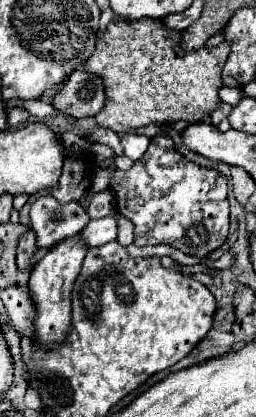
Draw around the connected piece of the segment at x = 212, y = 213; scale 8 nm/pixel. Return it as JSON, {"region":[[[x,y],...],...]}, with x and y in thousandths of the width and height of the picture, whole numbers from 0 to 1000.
{"region":[[[605,324],[566,372],[527,386],[504,410],[449,410],[426,434],[426,458],[449,468],[457,506],[504,525],[527,544],[535,588],[668,588],[746,616],[809,616],[887,578],[895,559],[895,487],[887,487],[887,429],[848,405],[801,405],[723,381],[684,353],[660,324]]]}

